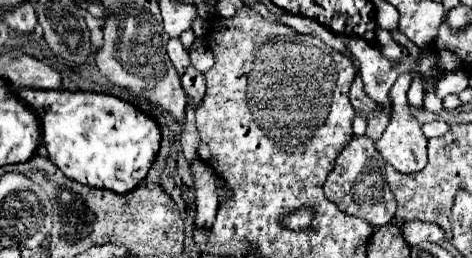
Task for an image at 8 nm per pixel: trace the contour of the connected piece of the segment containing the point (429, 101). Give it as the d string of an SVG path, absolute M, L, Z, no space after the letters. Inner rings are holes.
M426 86L426 94L424 94L424 108L428 110L428 112L432 112L432 114L438 114L440 110L442 110L442 100L440 98L436 98L436 94L434 94L434 86Z

